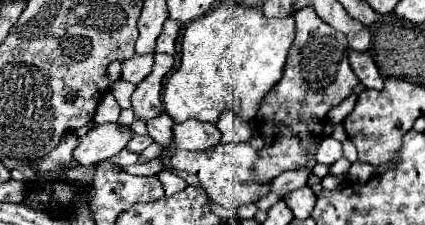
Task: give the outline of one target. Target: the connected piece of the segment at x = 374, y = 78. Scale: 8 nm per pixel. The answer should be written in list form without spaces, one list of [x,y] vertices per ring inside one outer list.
[[[348,49],[348,59],[350,59],[352,71],[356,73],[356,77],[360,79],[360,83],[366,89],[382,89],[384,87],[384,81],[378,73],[378,67],[376,67],[376,63],[368,51]]]

